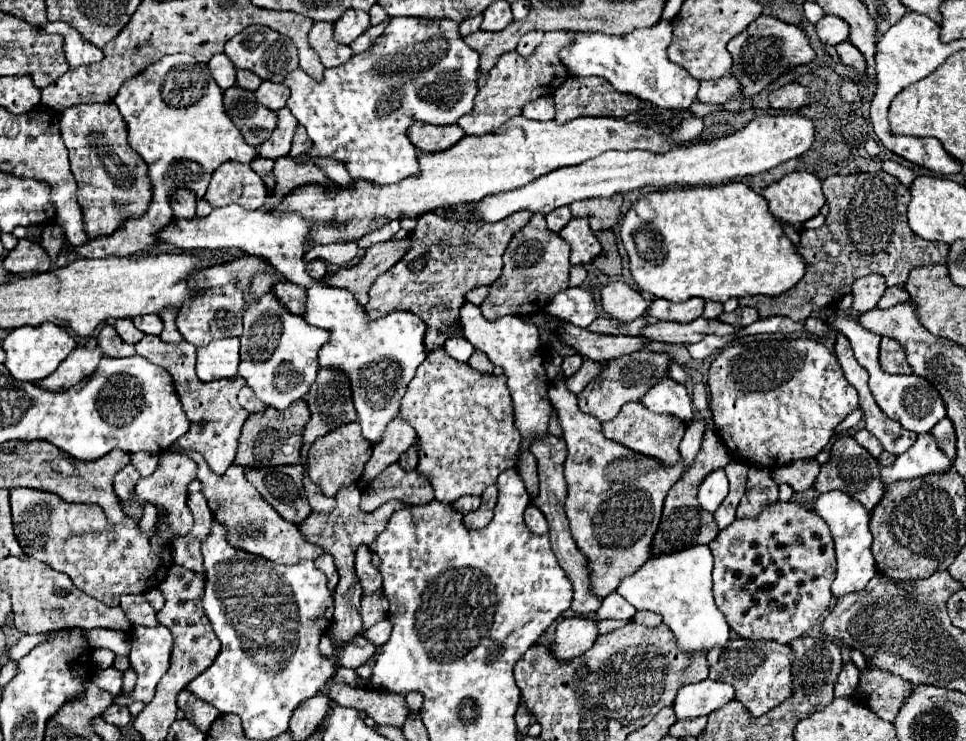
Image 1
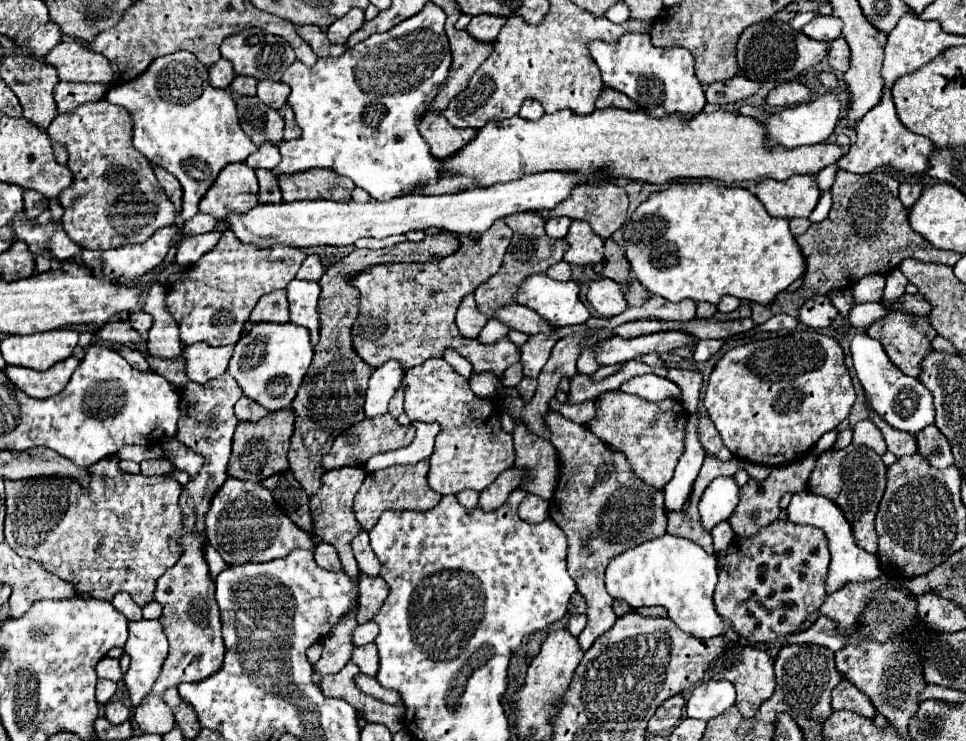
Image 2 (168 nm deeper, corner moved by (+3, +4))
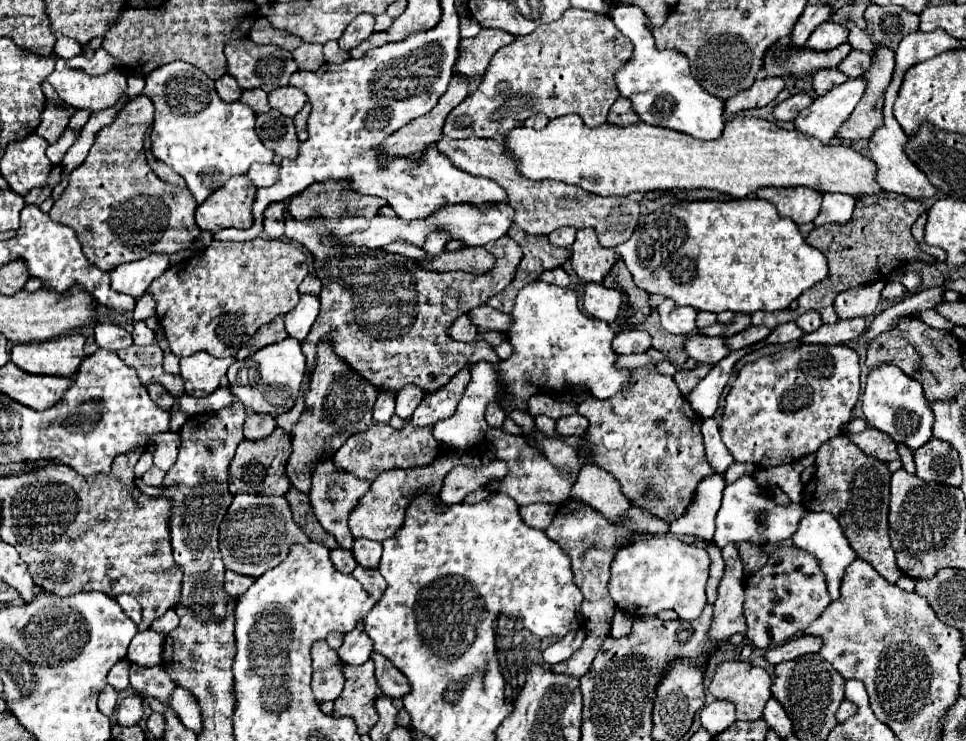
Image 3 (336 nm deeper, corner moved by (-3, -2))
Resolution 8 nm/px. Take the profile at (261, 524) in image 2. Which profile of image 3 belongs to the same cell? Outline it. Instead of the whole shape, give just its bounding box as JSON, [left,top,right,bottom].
[220,494,310,576]

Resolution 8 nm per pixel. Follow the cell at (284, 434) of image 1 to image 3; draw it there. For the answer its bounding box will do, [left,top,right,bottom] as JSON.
[230,428,292,496]

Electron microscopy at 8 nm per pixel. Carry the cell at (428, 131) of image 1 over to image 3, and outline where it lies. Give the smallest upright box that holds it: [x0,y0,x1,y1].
[436,136,640,248]

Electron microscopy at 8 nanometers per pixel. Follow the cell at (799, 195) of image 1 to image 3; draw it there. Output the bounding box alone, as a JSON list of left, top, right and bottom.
[758,188,822,224]

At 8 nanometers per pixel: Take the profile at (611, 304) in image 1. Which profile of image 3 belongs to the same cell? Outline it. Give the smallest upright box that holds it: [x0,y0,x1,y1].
[584,282,622,322]

